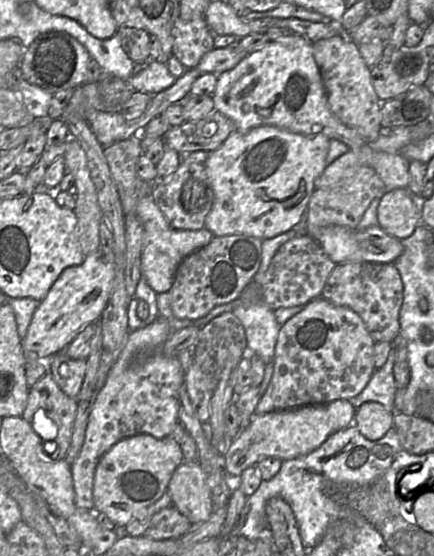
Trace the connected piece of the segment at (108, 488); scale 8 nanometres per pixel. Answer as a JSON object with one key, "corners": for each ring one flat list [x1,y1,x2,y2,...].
{"corners":[[149,434,124,438,113,445,99,460,94,474,94,511,104,513,116,526,127,524,143,509,155,503,168,488,175,469,184,461,180,445,168,437,158,439]]}

